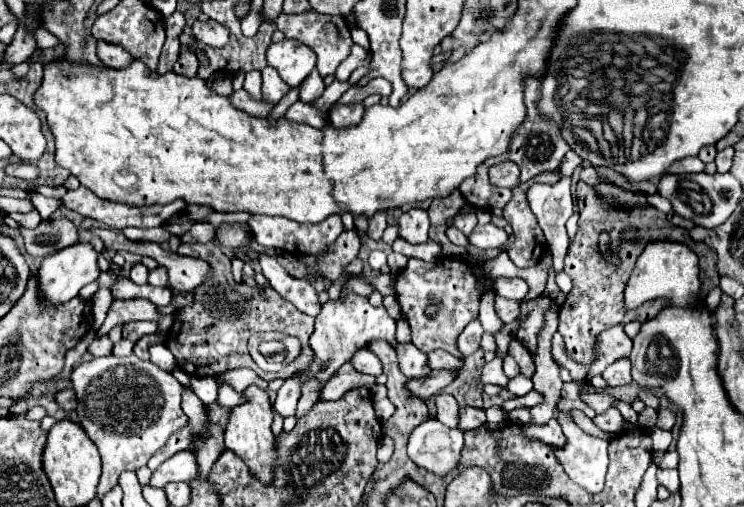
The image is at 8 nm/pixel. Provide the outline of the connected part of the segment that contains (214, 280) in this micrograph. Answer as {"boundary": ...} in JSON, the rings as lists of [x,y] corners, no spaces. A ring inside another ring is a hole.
{"boundary":[[[216,242],[208,244],[182,244],[178,248],[178,254],[196,256],[212,264],[214,276],[208,278],[200,288],[194,290],[194,306],[192,308],[180,308],[174,312],[174,324],[168,332],[166,346],[174,354],[178,366],[190,374],[190,376],[220,376],[234,368],[252,368],[260,378],[274,380],[284,378],[280,372],[264,372],[260,370],[254,360],[248,354],[248,338],[256,330],[274,330],[284,332],[290,336],[296,336],[302,344],[302,352],[298,360],[290,362],[292,372],[302,370],[310,358],[312,350],[308,348],[308,338],[314,332],[314,318],[298,312],[288,300],[284,300],[276,290],[272,288],[250,288],[248,284],[236,284],[232,280],[230,272],[230,258],[222,252],[222,248]]]}

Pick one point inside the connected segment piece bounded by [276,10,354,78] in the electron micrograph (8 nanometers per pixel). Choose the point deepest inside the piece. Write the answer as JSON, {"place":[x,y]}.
{"place":[330,38]}

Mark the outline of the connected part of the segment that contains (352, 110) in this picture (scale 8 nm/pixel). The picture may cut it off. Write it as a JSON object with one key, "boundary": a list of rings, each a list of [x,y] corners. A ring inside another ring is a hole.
{"boundary":[[[362,104],[354,106],[334,106],[328,114],[330,124],[334,128],[348,128],[352,124],[358,124],[362,120]]]}

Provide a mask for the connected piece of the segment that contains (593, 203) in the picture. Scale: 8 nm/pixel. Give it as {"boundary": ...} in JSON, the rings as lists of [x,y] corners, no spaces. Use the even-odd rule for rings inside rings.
{"boundary":[[[578,182],[576,184],[576,202],[580,208],[580,220],[578,220],[578,234],[576,238],[570,242],[568,254],[564,258],[564,272],[572,278],[574,288],[568,294],[568,300],[560,306],[560,326],[558,332],[564,336],[566,340],[566,350],[568,354],[578,360],[578,362],[586,362],[590,364],[592,360],[592,348],[594,348],[594,340],[596,336],[606,330],[612,328],[616,324],[626,324],[630,320],[640,320],[646,322],[650,318],[654,318],[662,308],[664,308],[664,300],[656,300],[656,302],[648,302],[644,306],[640,306],[640,310],[632,310],[628,312],[624,308],[624,284],[626,284],[626,276],[630,274],[638,254],[642,252],[644,244],[648,240],[678,240],[678,242],[686,242],[692,244],[694,252],[700,256],[700,280],[702,280],[702,298],[710,292],[710,288],[718,286],[718,270],[716,270],[716,254],[712,254],[710,246],[704,246],[700,242],[692,242],[688,232],[684,228],[674,226],[666,214],[662,214],[660,210],[656,210],[654,206],[648,206],[644,210],[630,210],[626,214],[624,208],[620,206],[610,206],[610,210],[606,208],[606,204],[598,198],[598,194],[594,192],[592,186],[588,186],[586,182]],[[640,228],[644,228],[644,232],[638,232]],[[606,230],[610,232],[612,238],[612,246],[622,250],[620,252],[620,268],[614,268],[612,264],[608,264],[606,260],[602,260],[600,250],[598,250],[598,234]],[[632,240],[632,248],[622,248],[622,242],[630,242]],[[632,250],[632,252],[630,252]]]}

